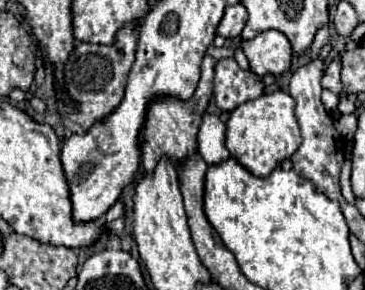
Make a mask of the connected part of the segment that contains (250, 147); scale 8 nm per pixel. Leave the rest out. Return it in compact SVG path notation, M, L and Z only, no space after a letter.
M288 92L262 94L256 100L248 100L232 110L226 122L226 148L232 158L238 158L246 170L258 176L266 176L276 170L282 160L290 158L300 146L300 128L294 116L294 100Z

